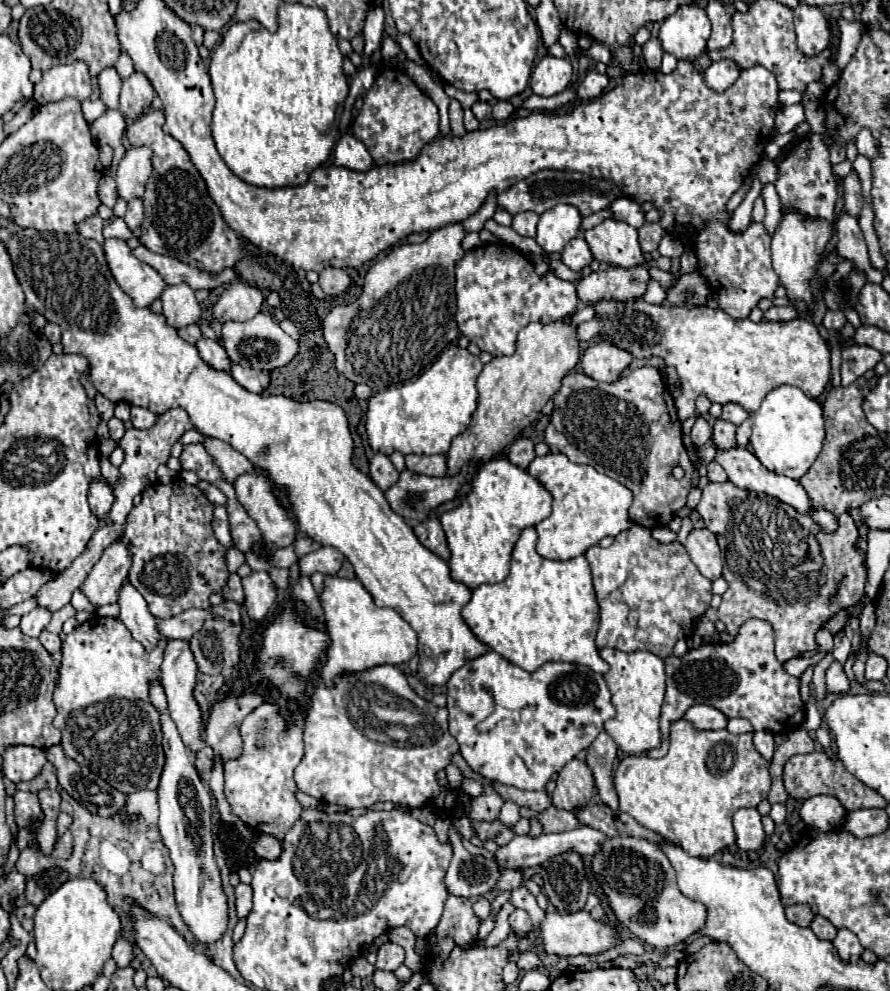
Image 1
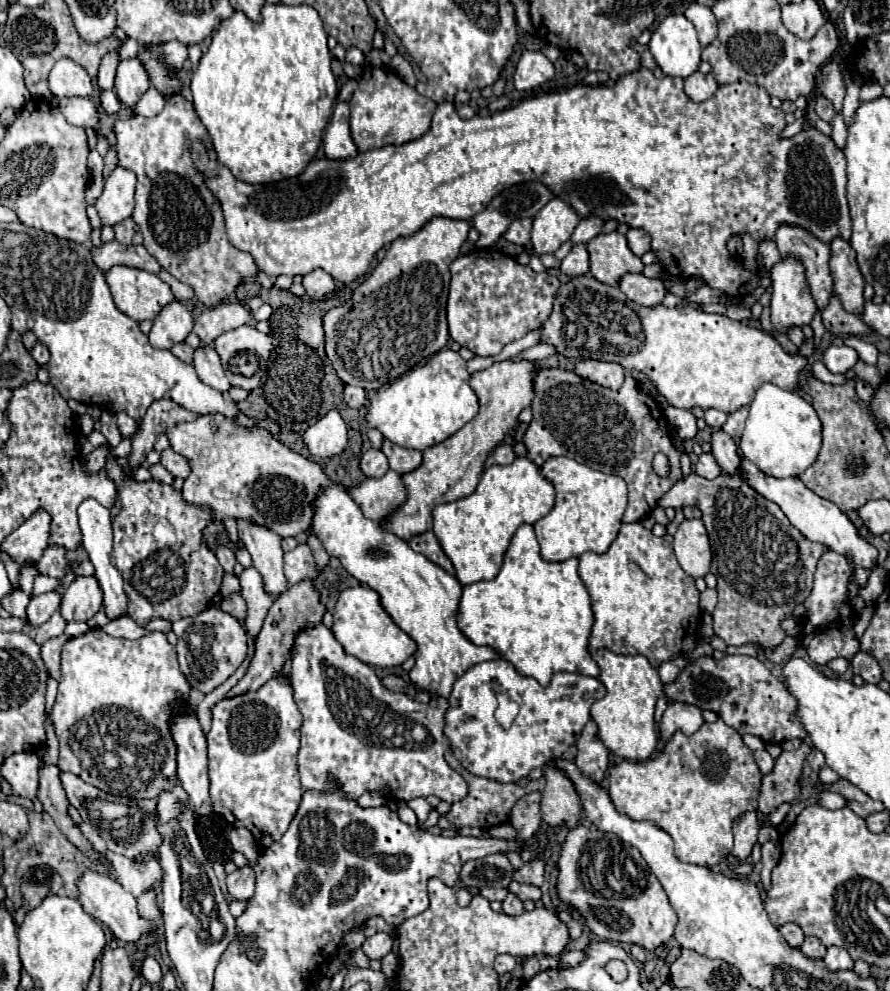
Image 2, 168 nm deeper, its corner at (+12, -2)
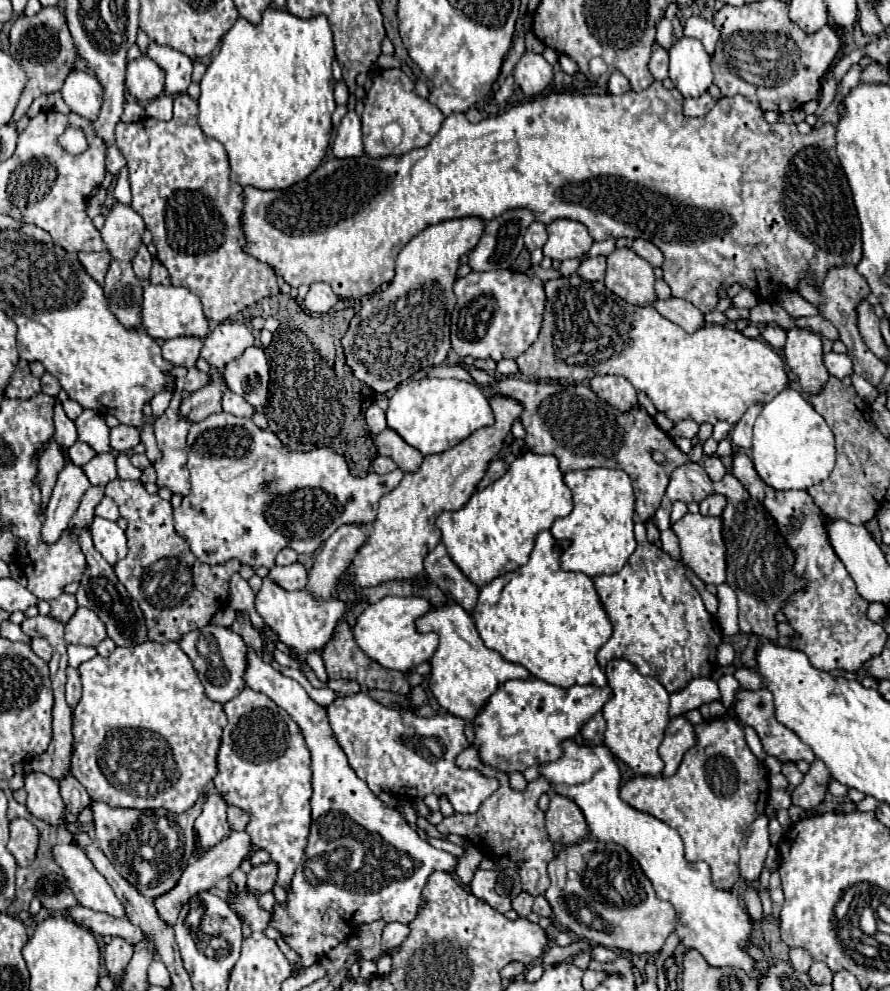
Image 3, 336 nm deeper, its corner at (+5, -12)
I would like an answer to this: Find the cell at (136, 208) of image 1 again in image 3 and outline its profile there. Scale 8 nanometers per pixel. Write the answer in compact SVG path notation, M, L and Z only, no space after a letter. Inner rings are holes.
M140 245L136 257L132 259L132 267L134 267L136 277L140 277L140 279L142 279L142 277L148 279L148 273L150 273L150 267L152 267L152 257L150 257L146 245Z

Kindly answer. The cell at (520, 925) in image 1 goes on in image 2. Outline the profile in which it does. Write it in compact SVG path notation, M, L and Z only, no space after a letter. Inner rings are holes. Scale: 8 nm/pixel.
M511 891L507 893L507 897L503 901L503 913L507 913L507 915L521 915L521 913L525 913L521 899L515 893L511 893Z

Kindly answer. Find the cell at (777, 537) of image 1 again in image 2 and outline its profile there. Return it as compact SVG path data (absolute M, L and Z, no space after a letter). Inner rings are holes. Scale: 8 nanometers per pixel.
M691 473L681 477L657 505L675 509L697 505L703 511L703 523L713 547L711 573L717 577L719 593L719 603L713 611L715 635L727 645L757 643L761 647L777 647L785 639L785 631L779 623L811 593L815 563L827 547L805 539L787 523L787 517L775 503L751 491L737 475L721 473L709 481ZM727 495L729 503L727 499L723 501Z

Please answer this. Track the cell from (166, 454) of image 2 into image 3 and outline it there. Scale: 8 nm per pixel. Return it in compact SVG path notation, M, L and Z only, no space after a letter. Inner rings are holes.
M174 393L170 407L164 411L162 417L156 419L156 443L162 451L162 459L154 463L158 479L158 485L168 487L172 493L186 495L190 491L188 483L188 469L186 469L186 435L190 429L190 423L180 419L176 415L176 409L180 405L182 393Z

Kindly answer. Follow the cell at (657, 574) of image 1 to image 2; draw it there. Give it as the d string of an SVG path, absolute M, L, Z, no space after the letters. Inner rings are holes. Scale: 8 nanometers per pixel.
M639 521L635 523L623 523L617 539L609 547L607 553L585 553L579 557L579 577L583 579L589 595L591 595L591 607L595 613L595 625L589 639L589 651L597 651L601 647L619 653L619 655L631 655L631 649L635 649L639 655L645 655L653 667L659 667L661 663L681 657L683 655L683 641L687 637L687 626L694 626L694 622L701 620L699 607L700 592L695 587L693 577L689 577L677 563L673 553L673 537L655 537L649 529L645 529ZM665 639L665 645L661 645L657 651L653 651L653 643Z

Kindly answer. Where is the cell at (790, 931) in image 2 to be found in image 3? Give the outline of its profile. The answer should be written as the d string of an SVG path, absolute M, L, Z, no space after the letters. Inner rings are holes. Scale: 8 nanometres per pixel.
M790 947L790 963L796 971L808 971L812 965L812 957L804 947Z

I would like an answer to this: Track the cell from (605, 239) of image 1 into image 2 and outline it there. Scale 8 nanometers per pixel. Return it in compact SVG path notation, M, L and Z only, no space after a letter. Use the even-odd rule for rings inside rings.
M599 233L587 243L591 257L591 273L595 279L607 285L617 285L625 273L641 273L641 259L627 247L625 235Z

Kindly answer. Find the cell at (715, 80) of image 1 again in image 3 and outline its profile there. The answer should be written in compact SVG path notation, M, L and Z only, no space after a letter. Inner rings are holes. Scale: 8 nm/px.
M706 91L700 97L688 97L684 101L684 115L688 117L702 117L716 105L716 99Z

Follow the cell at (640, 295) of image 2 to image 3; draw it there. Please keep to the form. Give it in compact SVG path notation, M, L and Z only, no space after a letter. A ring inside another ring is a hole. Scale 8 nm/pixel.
M668 297L668 299L656 299L652 303L652 307L662 317L666 317L668 321L680 325L688 333L694 333L694 329L704 325L702 311L694 309L694 305L690 305L688 301L682 301L682 299L676 299L676 297Z

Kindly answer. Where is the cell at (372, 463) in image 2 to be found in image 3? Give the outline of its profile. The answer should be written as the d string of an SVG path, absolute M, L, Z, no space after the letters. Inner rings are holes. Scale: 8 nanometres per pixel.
M376 457L374 461L372 461L372 471L374 473L378 473L378 475L386 475L386 473L390 473L390 471L394 471L396 469L396 463L394 461L390 461L390 457Z

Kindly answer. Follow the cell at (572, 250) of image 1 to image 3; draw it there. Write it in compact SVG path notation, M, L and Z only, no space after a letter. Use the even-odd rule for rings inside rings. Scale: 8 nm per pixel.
M590 257L590 259L586 259L578 267L576 273L586 281L602 281L604 273L606 273L606 257Z

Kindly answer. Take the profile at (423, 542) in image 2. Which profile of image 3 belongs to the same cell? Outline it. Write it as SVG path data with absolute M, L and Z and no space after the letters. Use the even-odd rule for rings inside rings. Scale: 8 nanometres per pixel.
M438 543L436 549L426 555L424 571L428 579L436 583L448 597L458 601L468 613L472 613L478 599L478 587L468 581L466 575L454 565L442 543Z

